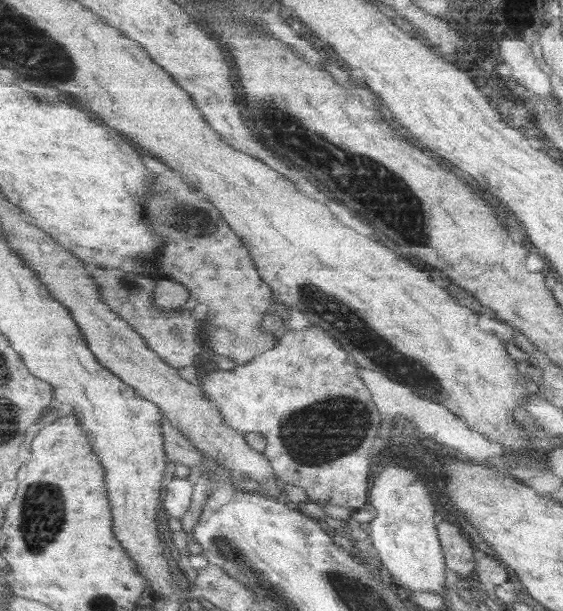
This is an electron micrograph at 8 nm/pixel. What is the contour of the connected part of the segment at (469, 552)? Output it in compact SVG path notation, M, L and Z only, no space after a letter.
M448 521L437 524L439 538L443 545L447 567L452 570L459 578L459 581L475 575L477 569L476 558L474 559L475 547L466 535L460 533L456 525Z

